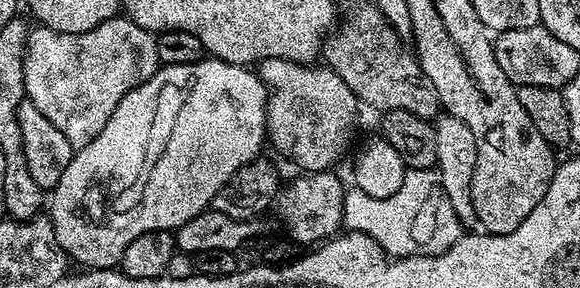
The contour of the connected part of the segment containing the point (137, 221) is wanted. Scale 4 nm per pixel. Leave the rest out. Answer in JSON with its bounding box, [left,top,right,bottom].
[49,56,268,270]

